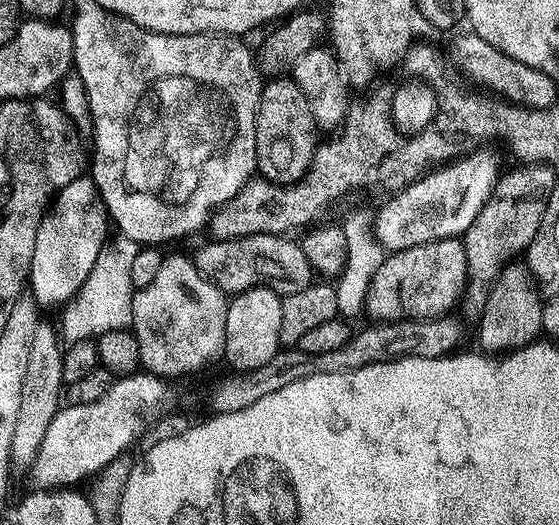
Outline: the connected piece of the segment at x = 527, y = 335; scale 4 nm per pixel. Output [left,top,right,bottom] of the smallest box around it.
[478,264,543,355]

